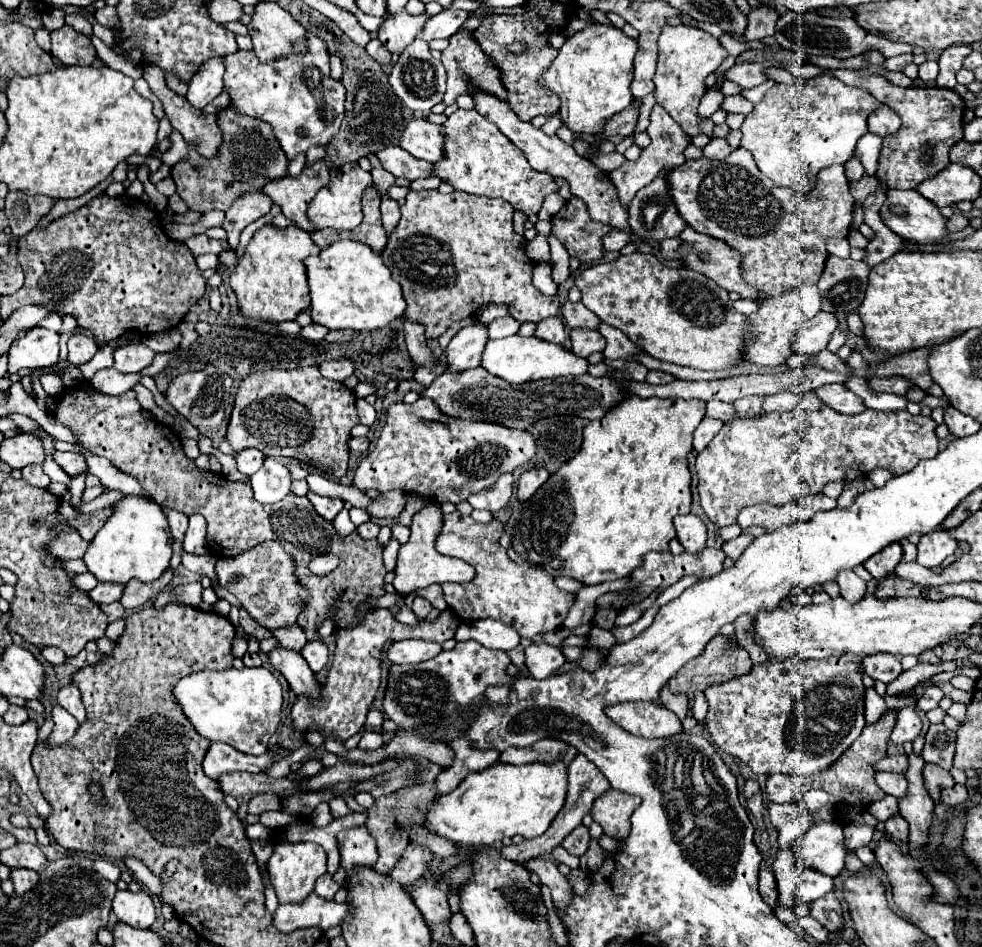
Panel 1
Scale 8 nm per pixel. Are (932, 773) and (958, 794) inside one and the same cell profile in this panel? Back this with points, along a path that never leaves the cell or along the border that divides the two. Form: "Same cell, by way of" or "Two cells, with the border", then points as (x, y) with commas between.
Two cells, with the border (941, 804), (941, 794), (943, 793), (943, 790), (952, 788), (955, 784)

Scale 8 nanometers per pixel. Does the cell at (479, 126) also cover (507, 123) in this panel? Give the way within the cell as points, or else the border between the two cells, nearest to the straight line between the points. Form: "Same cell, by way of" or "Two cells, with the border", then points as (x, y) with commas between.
Two cells, with the border (476, 110), (486, 117), (488, 121), (497, 125), (498, 129), (512, 143), (515, 143), (518, 149), (524, 152), (526, 159), (536, 170)

